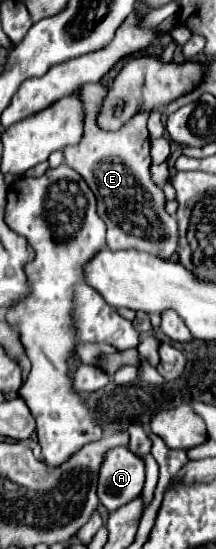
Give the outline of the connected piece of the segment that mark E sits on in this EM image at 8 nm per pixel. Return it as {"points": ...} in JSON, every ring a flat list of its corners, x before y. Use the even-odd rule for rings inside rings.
{"points":[[85,84,77,96,83,102,83,138,75,146,65,146,65,164,79,172,93,194,97,196,97,210,107,224,109,250,145,250,159,258,171,258,177,252,177,220,163,208,165,196,159,186,153,184,149,166,149,132,147,112,135,114,129,124,117,132,101,132,97,126,97,106,105,98,103,84]]}

